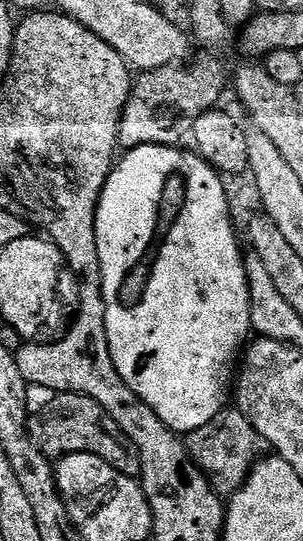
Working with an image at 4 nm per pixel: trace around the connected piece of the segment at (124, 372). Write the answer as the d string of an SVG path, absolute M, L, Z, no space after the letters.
M141 145L139 149L131 149L125 154L126 158L119 160L114 168L110 171L110 177L106 181L106 186L102 192L102 197L98 200L98 210L96 211L96 247L100 255L100 263L102 268L102 294L104 295L104 303L106 304L106 342L110 344L110 354L114 360L114 366L119 375L124 379L124 383L128 383L128 387L132 387L132 391L136 391L136 395L144 403L148 403L148 407L152 407L152 411L156 411L156 415L163 421L166 426L173 429L179 435L185 435L196 431L200 427L204 427L204 423L211 421L214 416L224 407L222 401L226 397L226 380L229 379L230 364L239 360L240 354L244 349L244 342L251 336L252 330L250 328L250 284L246 278L246 262L244 259L243 250L238 250L238 237L234 234L234 225L230 222L230 201L226 197L222 197L222 190L226 185L223 174L218 170L213 169L203 157L198 156L197 152L189 151L185 153L185 148L171 147L169 145Z

